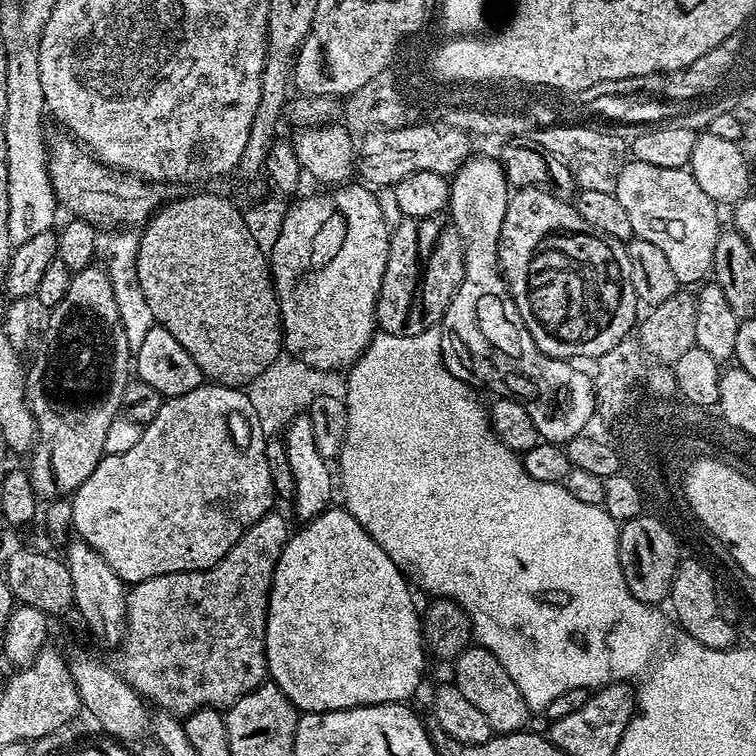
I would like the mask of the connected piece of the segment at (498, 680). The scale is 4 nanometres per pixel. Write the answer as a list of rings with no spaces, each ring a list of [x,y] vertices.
[[[469,646],[454,661],[454,668],[454,683],[458,690],[462,690],[462,695],[489,720],[493,733],[519,732],[529,723],[530,709],[526,698],[522,698],[522,690],[514,686],[514,678],[506,674],[506,666],[502,666],[490,650]]]

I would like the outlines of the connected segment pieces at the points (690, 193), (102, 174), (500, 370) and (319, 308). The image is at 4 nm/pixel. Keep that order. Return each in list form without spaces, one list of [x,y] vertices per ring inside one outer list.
[[[629,159],[617,174],[614,191],[630,218],[633,233],[639,239],[654,242],[666,254],[681,286],[699,285],[703,276],[713,271],[715,247],[722,231],[721,209],[698,186],[688,168],[650,166],[650,162]]]
[[[68,134],[60,135],[64,136],[49,135],[46,140],[48,173],[59,207],[69,208],[73,217],[95,226],[143,226],[169,199],[169,185],[141,180],[139,176],[101,164],[79,140]]]
[[[473,154],[464,161],[456,175],[451,177],[448,189],[450,222],[458,230],[464,243],[464,281],[458,286],[442,321],[440,355],[442,362],[464,384],[479,386],[484,383],[497,397],[516,400],[530,414],[534,426],[538,426],[541,441],[564,446],[575,436],[581,435],[592,415],[596,413],[596,391],[593,377],[588,376],[575,363],[548,356],[537,346],[530,330],[522,322],[518,306],[512,302],[508,282],[500,271],[500,231],[502,218],[506,218],[506,206],[510,185],[504,176],[499,159]]]
[[[360,182],[320,190],[317,196],[308,196],[285,211],[278,242],[270,255],[270,267],[280,301],[282,348],[291,359],[300,360],[317,372],[351,369],[378,328],[376,299],[388,265],[389,243],[390,225],[383,216],[377,193]]]

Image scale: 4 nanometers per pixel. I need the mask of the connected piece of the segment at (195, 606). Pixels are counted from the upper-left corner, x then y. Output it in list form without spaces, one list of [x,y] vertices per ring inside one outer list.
[[[273,510],[267,512],[266,515],[258,522],[254,522],[254,526],[250,526],[250,530],[246,530],[246,534],[242,534],[242,538],[238,538],[235,546],[217,562],[214,568],[206,568],[202,572],[171,572],[170,574],[162,574],[155,576],[149,580],[143,580],[140,584],[131,585],[127,589],[128,594],[128,622],[124,633],[124,642],[119,649],[120,665],[118,671],[134,691],[139,693],[142,698],[153,700],[159,711],[168,712],[177,718],[183,718],[194,714],[203,708],[218,708],[227,710],[233,704],[237,704],[242,697],[250,694],[262,683],[265,683],[268,676],[268,659],[266,658],[266,622],[268,621],[268,595],[272,592],[272,579],[274,578],[274,570],[278,566],[278,558],[282,558],[282,550],[286,546],[290,535],[290,527],[278,514],[279,511]]]

